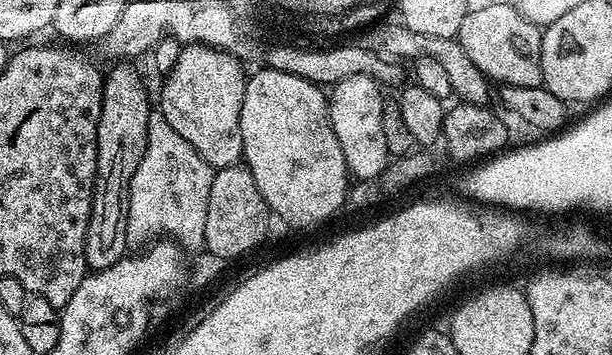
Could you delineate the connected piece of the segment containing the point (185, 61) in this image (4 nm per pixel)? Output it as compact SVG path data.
M189 43L182 48L177 63L171 72L162 80L163 88L159 91L158 110L162 111L165 121L201 153L201 157L213 169L232 167L243 158L241 145L241 101L245 97L245 89L249 78L243 72L244 64L227 51L218 51L216 47L207 47L203 43Z

